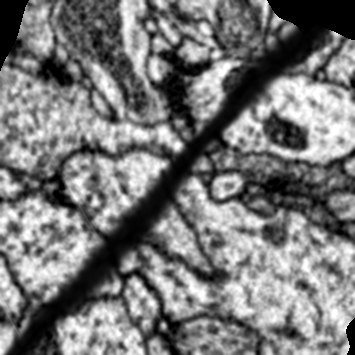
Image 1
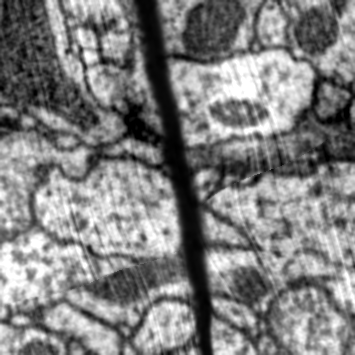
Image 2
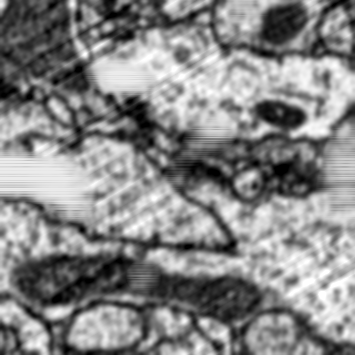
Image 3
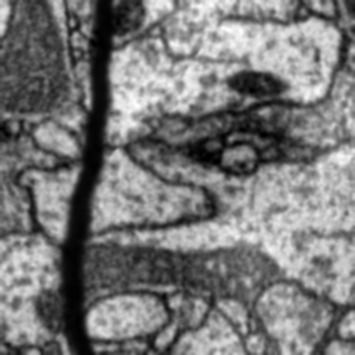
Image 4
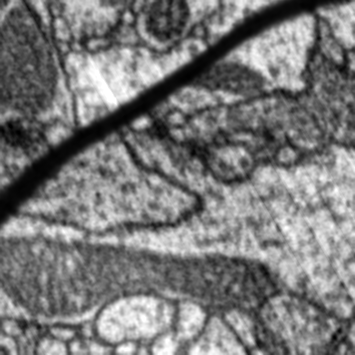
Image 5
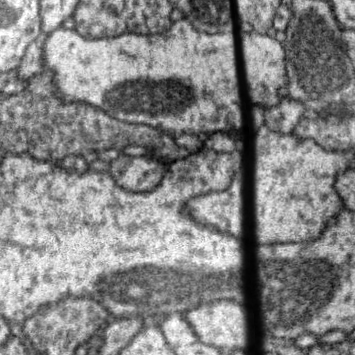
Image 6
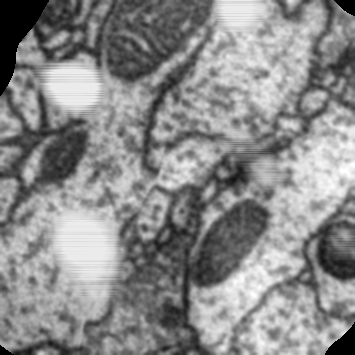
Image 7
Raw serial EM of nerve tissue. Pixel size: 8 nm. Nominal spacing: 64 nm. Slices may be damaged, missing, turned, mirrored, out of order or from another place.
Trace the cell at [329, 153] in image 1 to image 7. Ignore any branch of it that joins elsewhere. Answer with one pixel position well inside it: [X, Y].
[251, 235]

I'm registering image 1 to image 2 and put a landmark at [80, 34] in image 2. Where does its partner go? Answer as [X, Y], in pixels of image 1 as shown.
[157, 13]

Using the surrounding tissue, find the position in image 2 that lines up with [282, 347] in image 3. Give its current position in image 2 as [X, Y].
[305, 324]

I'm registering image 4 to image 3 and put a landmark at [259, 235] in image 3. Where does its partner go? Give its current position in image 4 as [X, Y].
[265, 207]

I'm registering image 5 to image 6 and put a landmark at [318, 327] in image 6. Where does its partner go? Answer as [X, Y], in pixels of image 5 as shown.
[6, 314]

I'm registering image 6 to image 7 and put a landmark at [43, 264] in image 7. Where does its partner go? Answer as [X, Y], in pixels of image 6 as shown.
[57, 235]

